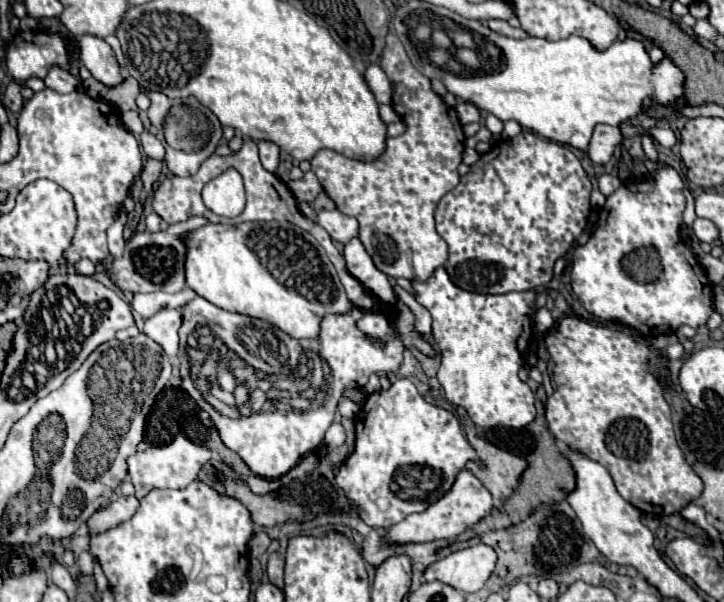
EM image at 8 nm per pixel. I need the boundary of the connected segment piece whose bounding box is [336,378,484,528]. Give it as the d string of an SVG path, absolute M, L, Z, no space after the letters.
M398 378L390 390L370 394L362 408L354 420L356 448L340 464L336 484L354 500L368 526L390 528L408 514L424 512L452 488L466 462L472 460L484 468L462 434L458 418L420 396L406 378Z

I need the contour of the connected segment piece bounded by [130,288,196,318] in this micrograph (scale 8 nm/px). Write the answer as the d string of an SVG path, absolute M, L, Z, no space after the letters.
M184 288L174 294L166 292L150 292L150 294L134 294L130 306L134 312L138 312L142 318L154 316L162 308L182 308L186 302L190 302L196 296L192 288Z

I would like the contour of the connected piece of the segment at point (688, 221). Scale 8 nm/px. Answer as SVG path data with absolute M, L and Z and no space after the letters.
M686 187L683 189L683 194L686 200L686 210L683 213L683 222L689 229L691 240L700 243L692 230L692 224L697 217L695 213L694 197Z

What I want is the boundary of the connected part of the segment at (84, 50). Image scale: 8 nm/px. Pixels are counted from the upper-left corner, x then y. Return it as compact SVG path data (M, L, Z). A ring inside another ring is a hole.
M84 34L80 38L80 60L92 72L92 76L106 86L118 86L124 80L116 62L116 54L104 38Z

